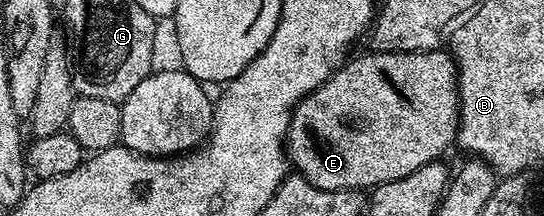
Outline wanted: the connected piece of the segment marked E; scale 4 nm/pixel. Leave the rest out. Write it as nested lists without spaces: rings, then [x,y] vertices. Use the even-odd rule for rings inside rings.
[[[447,49],[415,50],[414,52],[378,50],[367,53],[361,58],[353,57],[339,70],[335,70],[314,92],[307,94],[292,112],[286,139],[286,149],[290,155],[291,165],[303,178],[310,180],[310,184],[323,190],[358,190],[364,192],[369,188],[390,184],[390,180],[402,180],[402,176],[410,176],[410,172],[418,172],[418,168],[444,156],[440,154],[446,153],[448,145],[451,147],[456,140],[456,129],[460,126],[460,93],[456,79],[456,61],[452,59],[451,53]]]

